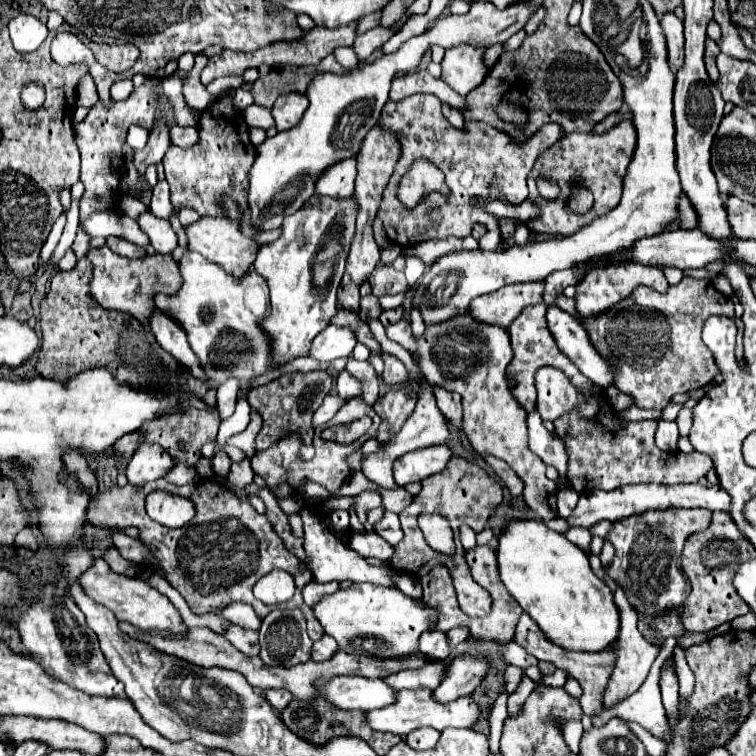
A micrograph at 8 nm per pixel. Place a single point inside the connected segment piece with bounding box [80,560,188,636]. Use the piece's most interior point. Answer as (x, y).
(131, 599)

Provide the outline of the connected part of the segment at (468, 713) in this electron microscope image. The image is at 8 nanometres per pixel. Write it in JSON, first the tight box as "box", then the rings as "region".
{"box":[368,688,480,736],"region":[[[428,688],[402,690],[398,694],[400,694],[400,698],[392,706],[386,706],[384,710],[368,712],[368,724],[374,730],[406,736],[408,732],[412,732],[416,728],[422,728],[422,726],[430,726],[430,728],[436,728],[436,730],[444,730],[444,728],[450,728],[450,726],[452,728],[466,728],[466,726],[474,726],[480,718],[480,708],[470,696],[464,696],[464,698],[442,704],[442,702],[434,700],[432,690],[428,690]]]}

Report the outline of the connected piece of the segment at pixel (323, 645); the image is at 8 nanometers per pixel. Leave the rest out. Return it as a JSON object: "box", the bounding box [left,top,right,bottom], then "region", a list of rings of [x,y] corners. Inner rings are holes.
{"box":[310,636,338,662],"region":[[[322,636],[318,642],[314,642],[312,646],[312,652],[310,652],[310,660],[312,662],[324,662],[328,658],[332,658],[332,654],[338,650],[338,644],[336,640],[332,640],[330,636]]]}

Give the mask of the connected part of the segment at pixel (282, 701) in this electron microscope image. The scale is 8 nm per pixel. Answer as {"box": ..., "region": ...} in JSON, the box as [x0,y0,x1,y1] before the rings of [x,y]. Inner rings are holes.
{"box":[262,690,292,712],"region":[[[264,690],[262,694],[278,712],[282,712],[284,706],[288,706],[292,702],[292,694],[288,694],[286,690]]]}

